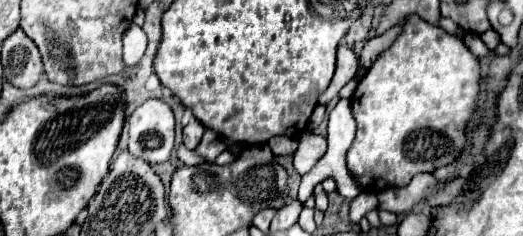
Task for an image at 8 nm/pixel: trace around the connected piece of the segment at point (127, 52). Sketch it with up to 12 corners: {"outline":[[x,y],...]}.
{"outline":[[136,24],[122,34],[124,64],[136,66],[148,44]]}

